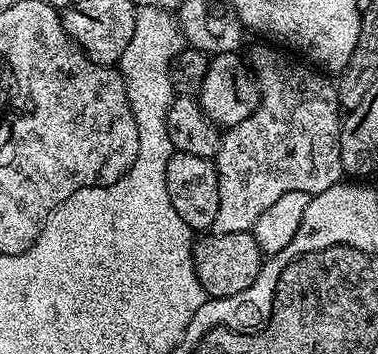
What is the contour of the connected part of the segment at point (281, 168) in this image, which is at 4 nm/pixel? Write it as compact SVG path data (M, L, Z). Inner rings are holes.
M265 46L269 47L253 51L261 102L245 121L228 128L217 144L219 213L215 213L212 230L218 235L252 231L263 209L279 201L283 193L298 191L312 197L343 179L340 159L343 108L337 100L336 86L328 83L320 70L280 55L276 46Z

